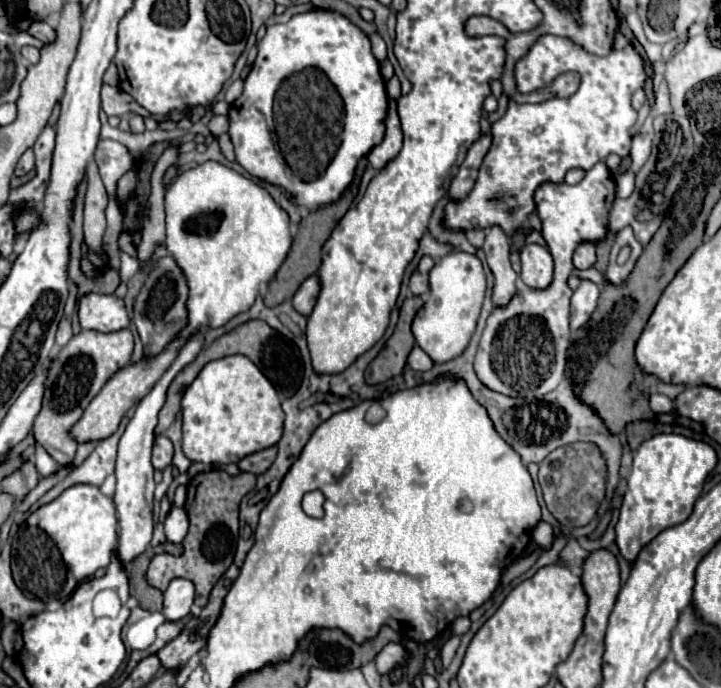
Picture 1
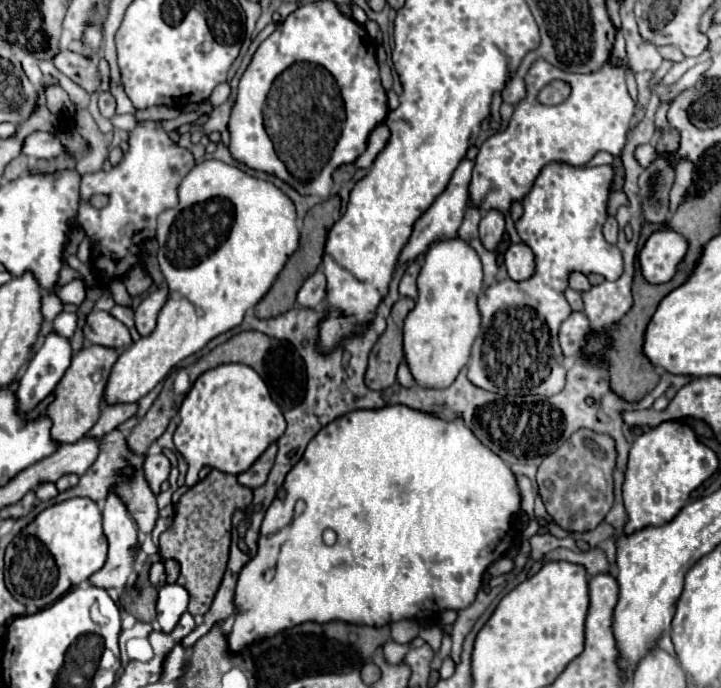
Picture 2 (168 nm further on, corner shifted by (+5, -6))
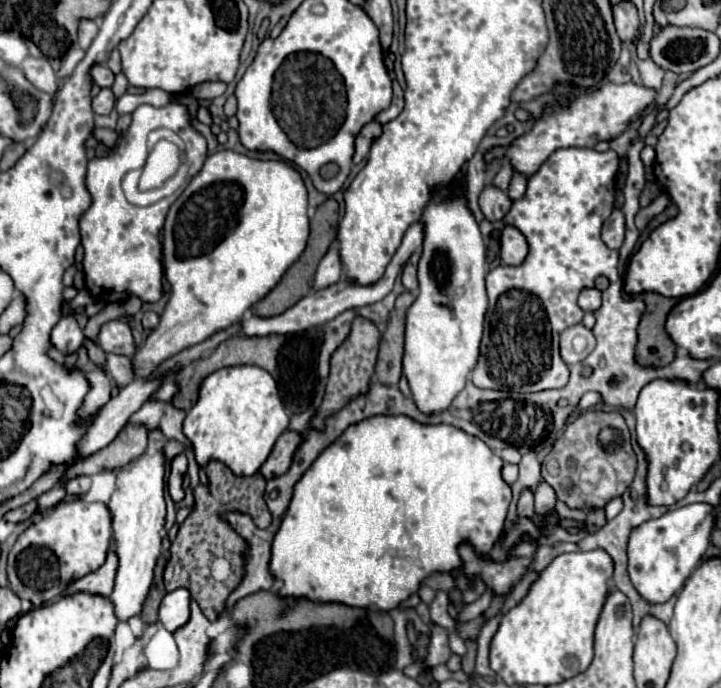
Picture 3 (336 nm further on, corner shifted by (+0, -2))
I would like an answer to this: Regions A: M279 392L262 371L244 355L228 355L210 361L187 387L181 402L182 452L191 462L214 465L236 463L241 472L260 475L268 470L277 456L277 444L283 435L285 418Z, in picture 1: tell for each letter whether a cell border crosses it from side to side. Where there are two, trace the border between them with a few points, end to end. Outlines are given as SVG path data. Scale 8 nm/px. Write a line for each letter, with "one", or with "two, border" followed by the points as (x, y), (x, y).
A: two, border (276, 446), (268, 446), (246, 454), (236, 463)

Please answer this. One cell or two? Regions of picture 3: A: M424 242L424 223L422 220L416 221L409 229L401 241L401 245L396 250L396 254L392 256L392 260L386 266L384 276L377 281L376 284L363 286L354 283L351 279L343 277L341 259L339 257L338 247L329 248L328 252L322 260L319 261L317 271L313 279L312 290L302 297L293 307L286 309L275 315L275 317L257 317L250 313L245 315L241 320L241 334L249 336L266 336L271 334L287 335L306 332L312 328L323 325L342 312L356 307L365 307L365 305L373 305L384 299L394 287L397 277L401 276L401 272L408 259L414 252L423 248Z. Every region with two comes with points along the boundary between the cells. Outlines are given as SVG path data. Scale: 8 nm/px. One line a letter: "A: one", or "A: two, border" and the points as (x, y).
A: two, border (342, 277), (324, 288), (312, 290)

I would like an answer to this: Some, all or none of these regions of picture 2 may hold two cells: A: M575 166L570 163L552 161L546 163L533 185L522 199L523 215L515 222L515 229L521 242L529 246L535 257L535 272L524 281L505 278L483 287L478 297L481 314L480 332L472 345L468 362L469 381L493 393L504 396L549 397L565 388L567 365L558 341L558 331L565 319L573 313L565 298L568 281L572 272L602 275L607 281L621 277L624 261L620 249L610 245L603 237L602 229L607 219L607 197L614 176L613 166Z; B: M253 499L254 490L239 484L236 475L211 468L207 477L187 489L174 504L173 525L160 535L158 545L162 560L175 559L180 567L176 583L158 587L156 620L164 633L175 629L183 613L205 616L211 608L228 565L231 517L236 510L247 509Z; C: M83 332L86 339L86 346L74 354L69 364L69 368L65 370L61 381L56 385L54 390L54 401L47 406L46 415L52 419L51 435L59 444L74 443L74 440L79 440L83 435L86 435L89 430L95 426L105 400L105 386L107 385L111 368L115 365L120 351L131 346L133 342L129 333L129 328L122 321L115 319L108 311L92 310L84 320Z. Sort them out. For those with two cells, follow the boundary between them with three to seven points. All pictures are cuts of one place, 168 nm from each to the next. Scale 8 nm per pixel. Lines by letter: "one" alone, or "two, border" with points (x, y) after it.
A: one
B: two, border (176, 581), (188, 594), (188, 611)
C: two, border (87, 343), (107, 346), (119, 351)

